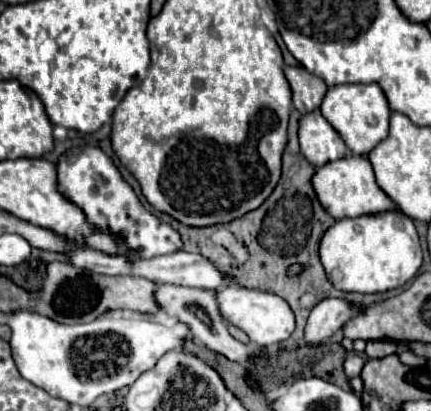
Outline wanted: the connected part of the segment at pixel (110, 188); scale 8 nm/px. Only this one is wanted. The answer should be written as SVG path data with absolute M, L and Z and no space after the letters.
M83 146L67 152L57 162L59 190L71 202L75 202L87 216L87 220L107 232L123 232L129 248L137 250L141 258L155 258L161 254L173 254L181 248L181 236L155 218L143 208L133 188L121 178L119 170L113 166L109 156L95 146Z

